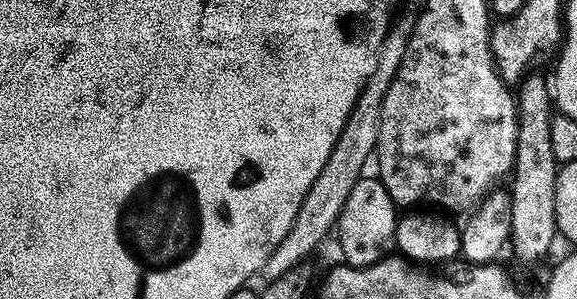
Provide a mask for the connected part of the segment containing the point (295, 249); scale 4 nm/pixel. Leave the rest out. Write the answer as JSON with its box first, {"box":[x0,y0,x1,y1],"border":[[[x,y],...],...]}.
{"box":[263,16,414,282],"border":[[[398,16],[390,24],[389,33],[383,39],[381,54],[378,55],[375,63],[375,71],[371,71],[371,79],[367,79],[363,91],[357,96],[357,102],[353,104],[347,123],[331,151],[331,159],[327,159],[327,163],[323,163],[323,171],[319,171],[319,179],[315,179],[315,183],[311,183],[311,191],[307,191],[307,199],[303,199],[303,203],[299,207],[299,215],[295,215],[295,223],[291,223],[291,231],[287,231],[287,235],[283,235],[283,243],[279,243],[279,247],[275,247],[275,251],[271,251],[263,270],[263,277],[265,277],[266,282],[279,279],[281,275],[286,275],[287,271],[291,271],[301,261],[308,261],[314,256],[312,253],[324,243],[325,235],[334,232],[339,215],[343,211],[343,203],[347,203],[347,195],[351,195],[351,187],[355,187],[357,180],[366,172],[365,164],[368,161],[370,164],[377,147],[377,132],[379,131],[383,99],[387,95],[387,87],[391,87],[391,83],[399,71],[399,63],[403,63],[403,55],[407,51],[409,36],[413,33],[414,18],[412,16],[400,17]]]}

